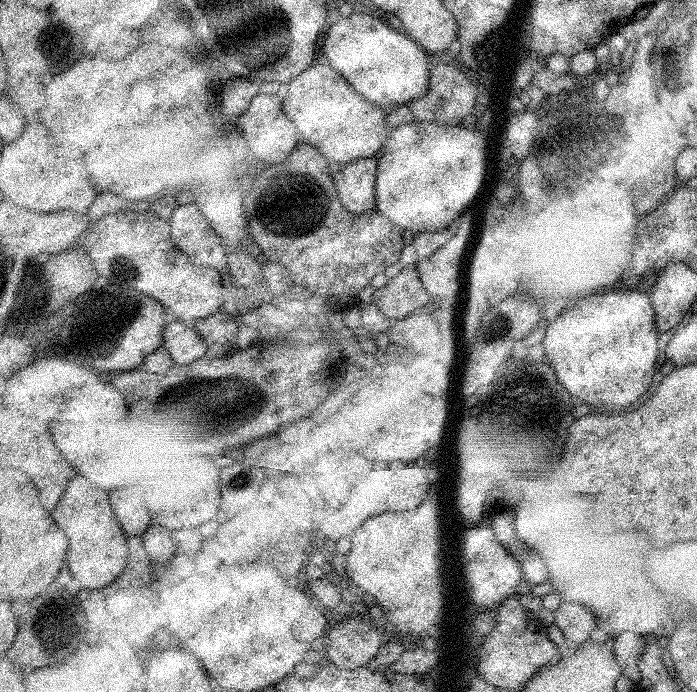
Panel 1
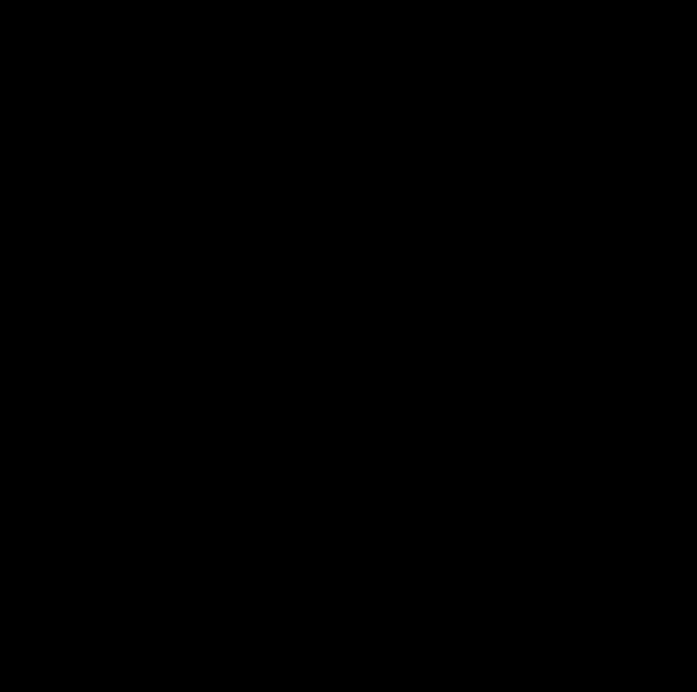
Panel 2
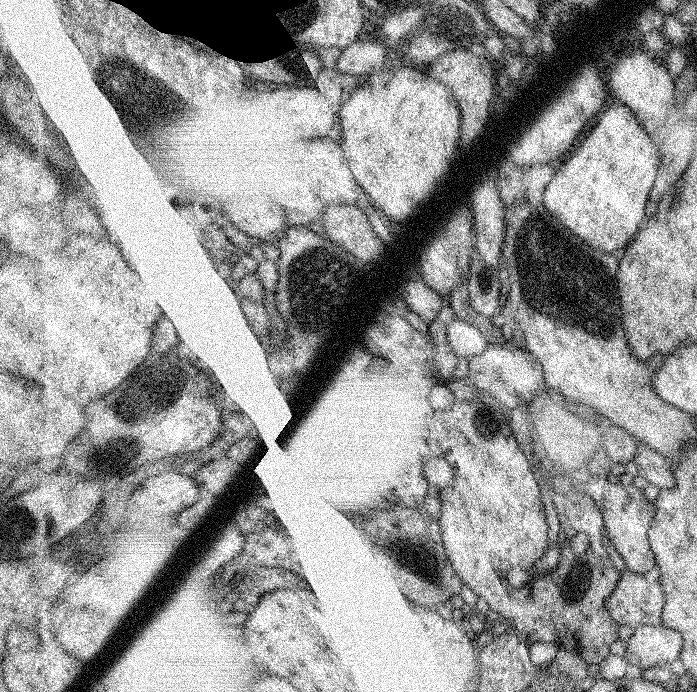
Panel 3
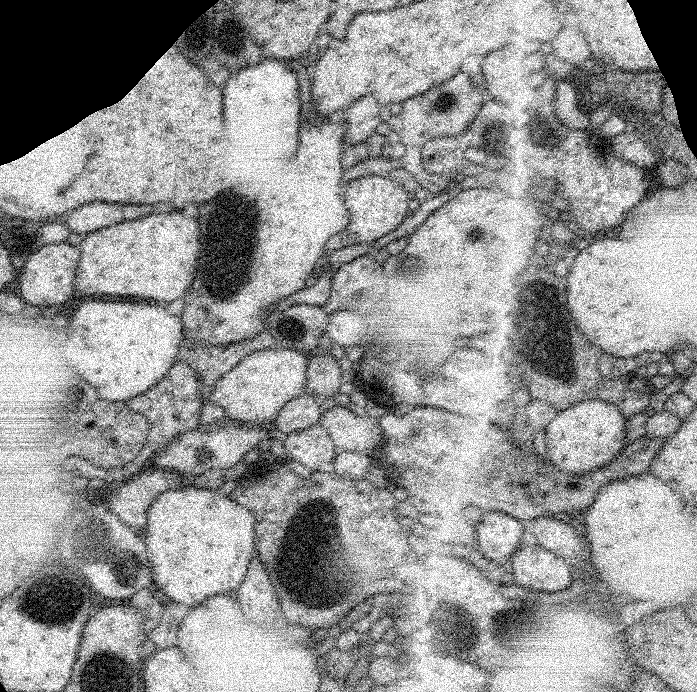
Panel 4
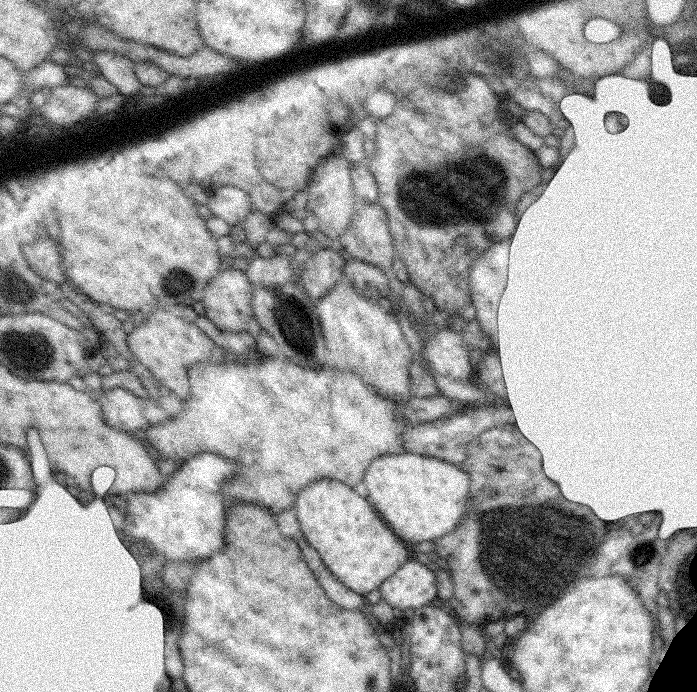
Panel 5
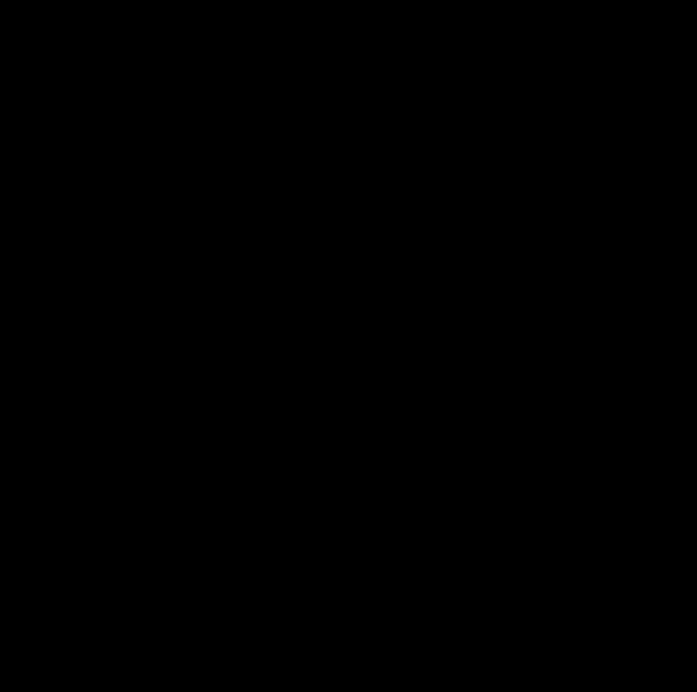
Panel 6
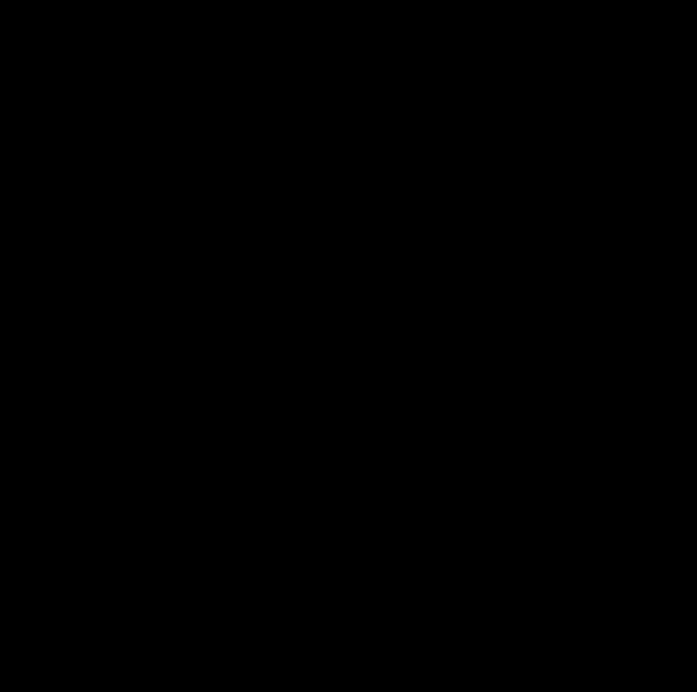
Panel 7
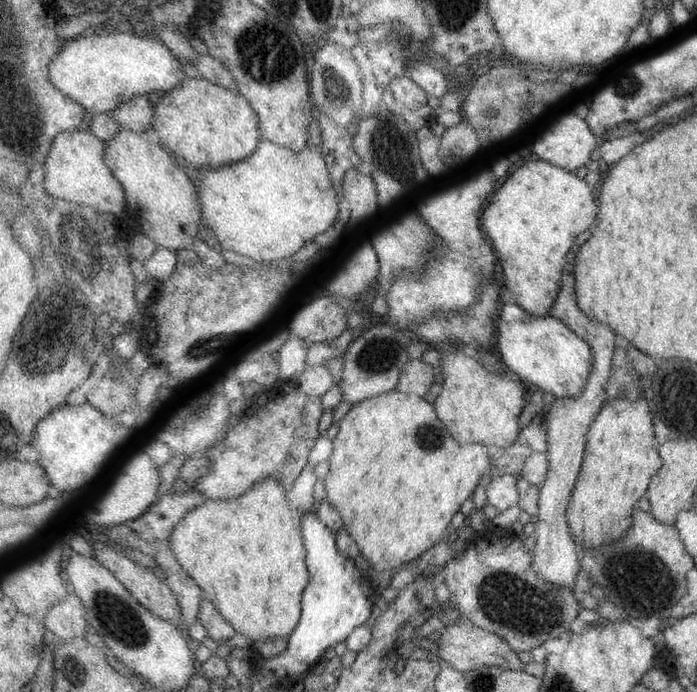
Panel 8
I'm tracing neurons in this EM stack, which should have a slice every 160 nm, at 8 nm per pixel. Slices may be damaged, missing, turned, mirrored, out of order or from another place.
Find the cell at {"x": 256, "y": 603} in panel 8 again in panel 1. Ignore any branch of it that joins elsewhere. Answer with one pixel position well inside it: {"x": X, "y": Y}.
{"x": 248, "y": 626}

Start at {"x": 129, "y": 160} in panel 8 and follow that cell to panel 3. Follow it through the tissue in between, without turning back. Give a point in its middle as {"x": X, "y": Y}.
{"x": 351, "y": 229}

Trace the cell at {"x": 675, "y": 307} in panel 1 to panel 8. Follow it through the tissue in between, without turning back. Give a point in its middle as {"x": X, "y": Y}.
{"x": 565, "y": 140}

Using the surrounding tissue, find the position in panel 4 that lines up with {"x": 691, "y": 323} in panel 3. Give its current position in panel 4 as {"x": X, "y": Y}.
{"x": 215, "y": 117}

